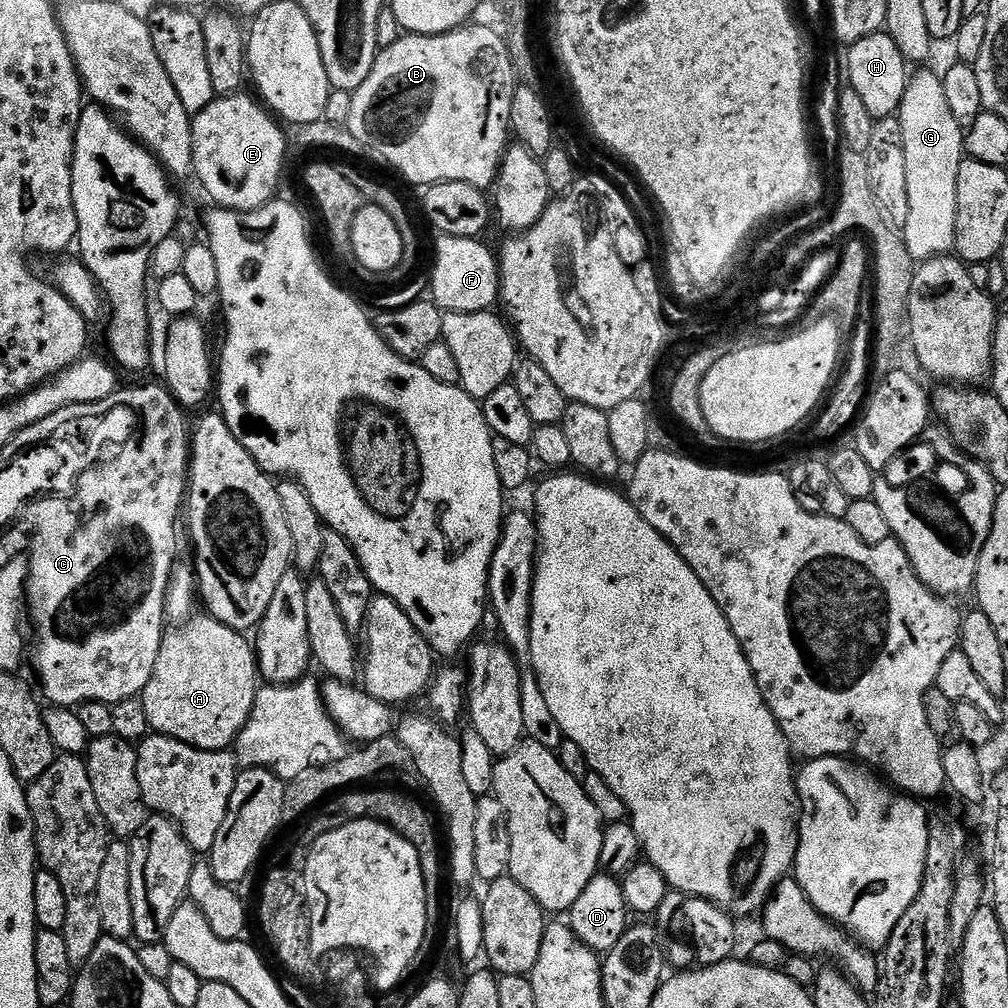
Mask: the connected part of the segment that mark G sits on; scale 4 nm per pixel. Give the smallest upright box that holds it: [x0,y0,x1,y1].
[899,70,966,262]

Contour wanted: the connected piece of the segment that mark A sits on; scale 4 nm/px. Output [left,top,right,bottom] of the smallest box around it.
[142,614,258,752]

